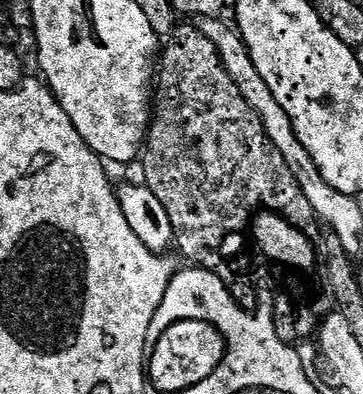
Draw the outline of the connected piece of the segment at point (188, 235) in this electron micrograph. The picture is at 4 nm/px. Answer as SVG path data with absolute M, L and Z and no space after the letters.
M177 24L158 57L158 84L154 89L154 112L142 160L146 167L148 190L166 207L170 215L175 244L196 267L216 267L221 262L225 237L236 229L248 229L252 241L264 245L268 257L280 261L280 269L302 271L306 283L327 282L324 254L317 246L322 241L322 225L310 207L310 199L298 187L286 159L266 135L258 115L246 103L242 91L230 79L216 45L195 24Z

